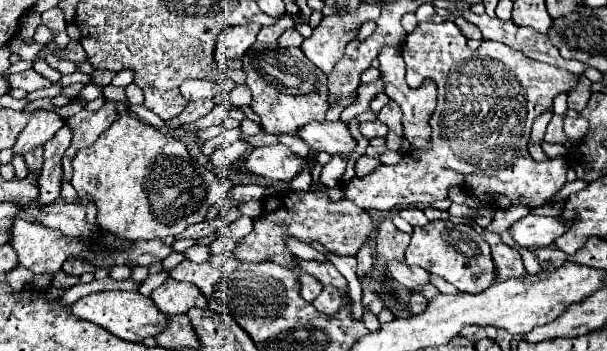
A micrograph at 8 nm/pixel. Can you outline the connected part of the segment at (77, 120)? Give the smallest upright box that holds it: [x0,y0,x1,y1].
[65,102,117,160]

